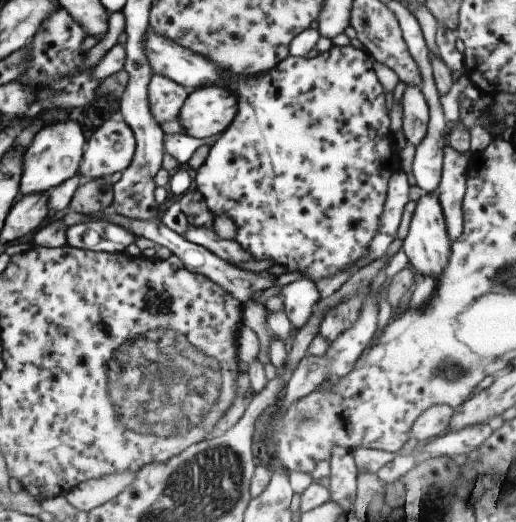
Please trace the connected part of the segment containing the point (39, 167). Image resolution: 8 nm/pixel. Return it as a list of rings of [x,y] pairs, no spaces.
[[[63,120],[50,125],[40,125],[33,141],[25,148],[23,174],[19,185],[21,194],[46,193],[78,174],[85,146],[83,130],[77,121]]]

